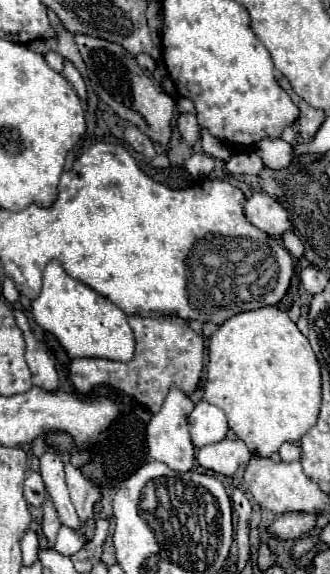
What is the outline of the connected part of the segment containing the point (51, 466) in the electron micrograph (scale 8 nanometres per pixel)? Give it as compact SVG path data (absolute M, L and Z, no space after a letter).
M49 451L45 453L41 459L39 459L39 467L41 467L41 477L45 481L45 487L47 487L47 493L53 501L53 507L57 509L57 515L59 515L59 521L67 527L71 527L79 537L79 529L81 529L81 521L75 513L75 507L69 499L69 491L67 491L67 485L65 485L65 473L63 473L63 463L61 459L57 457L57 453Z

